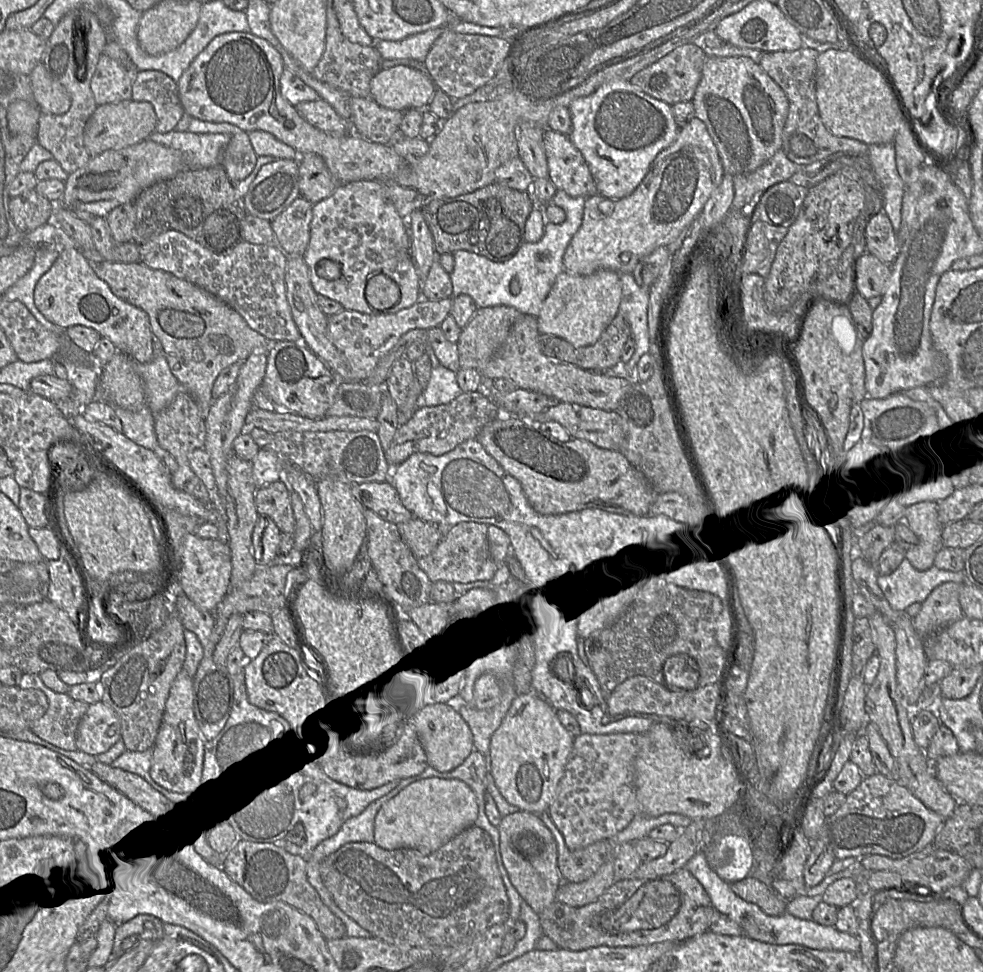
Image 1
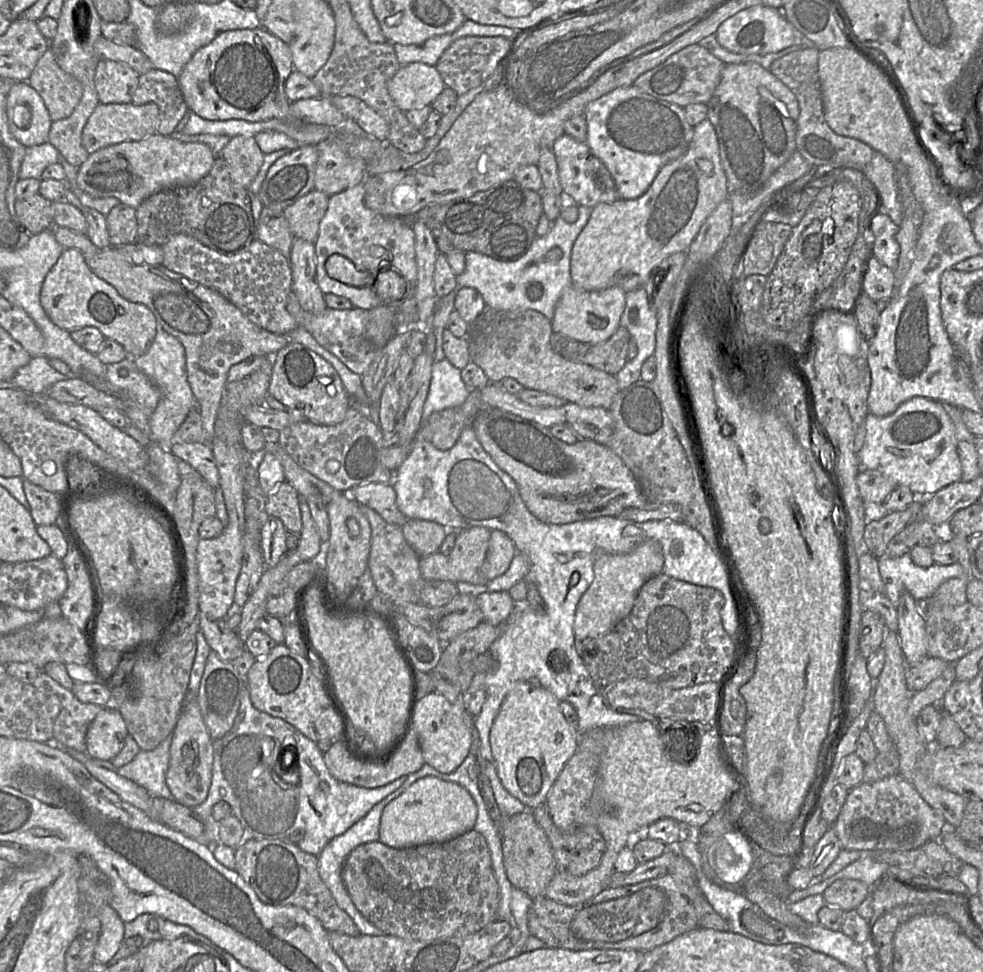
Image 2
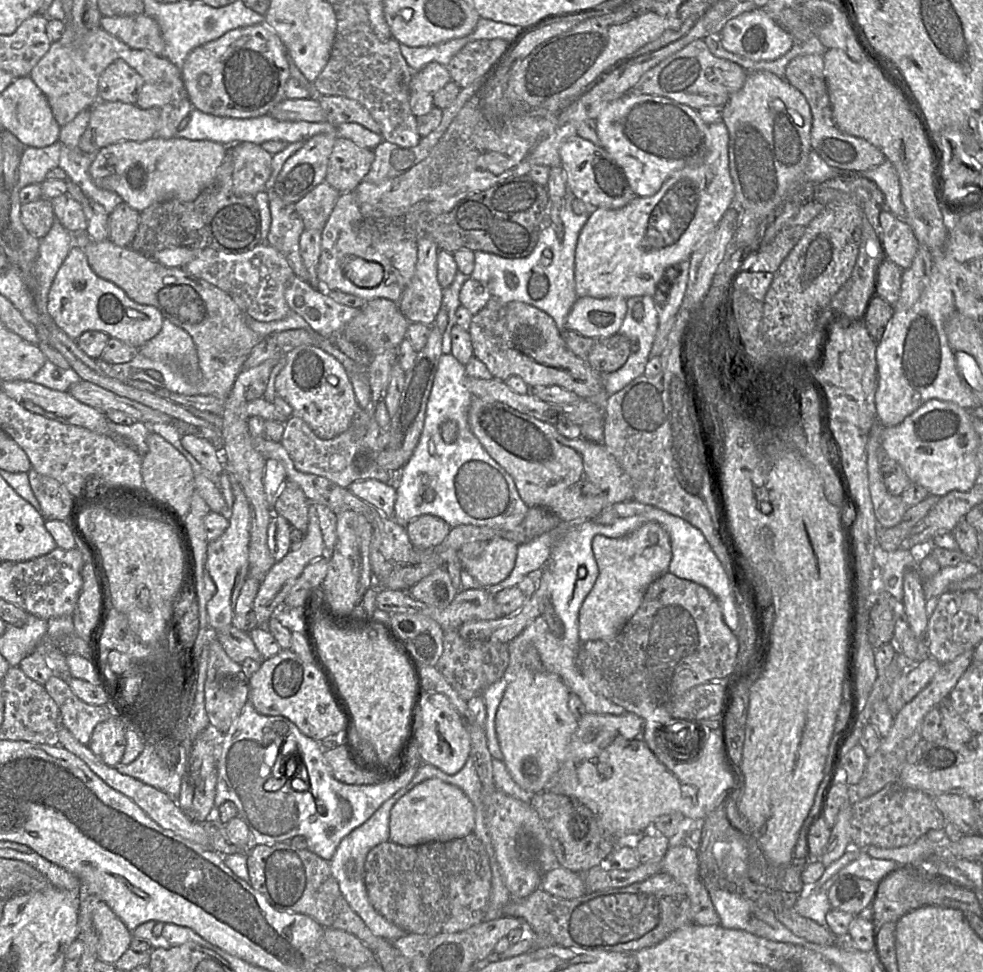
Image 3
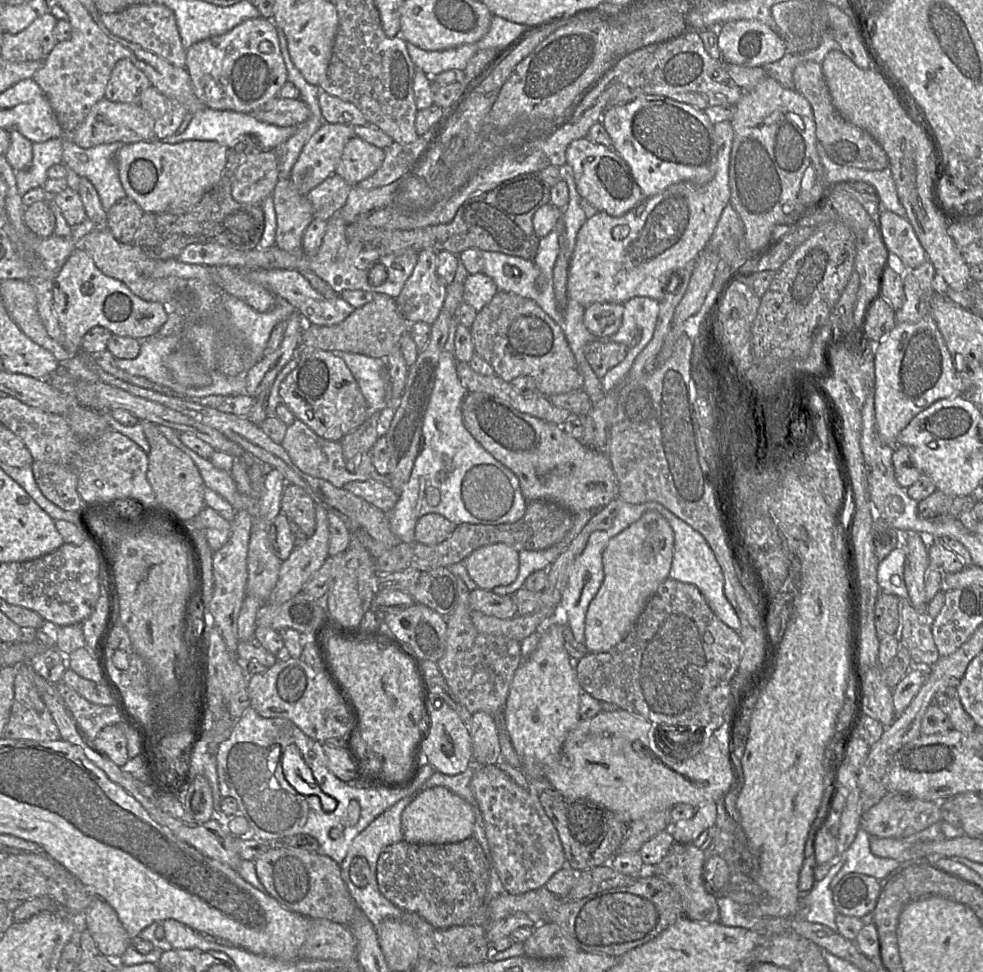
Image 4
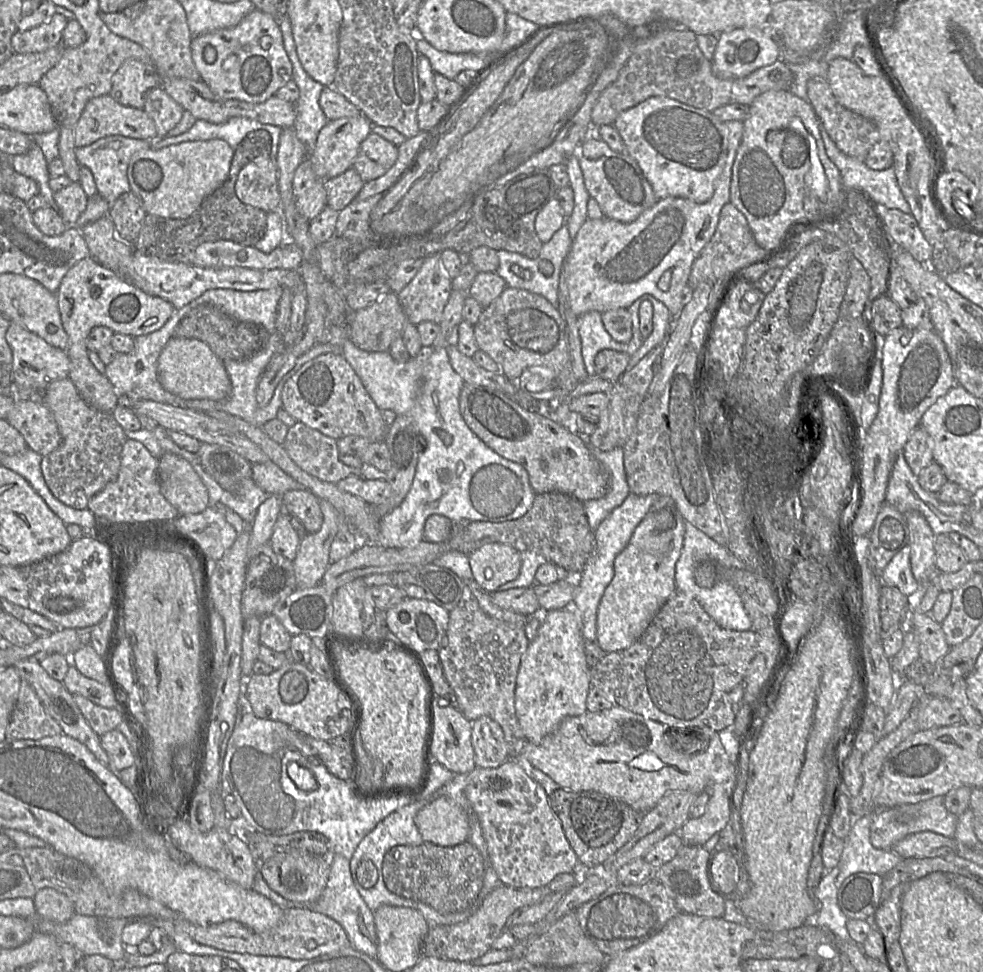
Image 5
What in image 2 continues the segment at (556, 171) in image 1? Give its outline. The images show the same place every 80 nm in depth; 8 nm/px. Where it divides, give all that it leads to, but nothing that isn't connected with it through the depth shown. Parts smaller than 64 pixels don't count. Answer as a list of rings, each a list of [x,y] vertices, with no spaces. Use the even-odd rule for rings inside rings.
[[[563,134],[557,138],[551,148],[558,169],[558,176],[563,193],[571,197],[577,205],[593,208],[600,203],[611,203],[620,199],[616,184],[609,170],[597,158],[585,142]]]

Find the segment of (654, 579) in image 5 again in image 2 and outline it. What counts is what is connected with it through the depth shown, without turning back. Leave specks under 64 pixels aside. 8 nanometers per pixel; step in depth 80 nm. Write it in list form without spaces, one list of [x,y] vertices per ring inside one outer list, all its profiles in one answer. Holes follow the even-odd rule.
[[[645,541],[627,554],[598,553],[594,562],[594,579],[579,600],[574,620],[575,638],[595,638],[611,631],[632,610],[640,588],[651,577],[662,573],[664,556],[656,541]]]

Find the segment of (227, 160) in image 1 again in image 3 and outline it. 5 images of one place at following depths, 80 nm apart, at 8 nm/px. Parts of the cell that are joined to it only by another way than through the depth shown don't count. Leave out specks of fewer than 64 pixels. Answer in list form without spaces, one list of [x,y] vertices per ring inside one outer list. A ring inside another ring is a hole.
[[[241,142],[227,148],[233,158],[235,193],[255,196],[266,190],[272,172],[272,154],[252,142]]]

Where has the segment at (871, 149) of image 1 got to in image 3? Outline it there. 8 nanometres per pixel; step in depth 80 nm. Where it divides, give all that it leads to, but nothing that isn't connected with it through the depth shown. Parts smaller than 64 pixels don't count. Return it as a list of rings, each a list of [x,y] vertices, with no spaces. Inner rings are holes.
[[[886,159],[875,168],[857,171],[856,174],[873,181],[883,194],[885,209],[907,223],[906,210],[901,201],[899,176],[889,160]]]

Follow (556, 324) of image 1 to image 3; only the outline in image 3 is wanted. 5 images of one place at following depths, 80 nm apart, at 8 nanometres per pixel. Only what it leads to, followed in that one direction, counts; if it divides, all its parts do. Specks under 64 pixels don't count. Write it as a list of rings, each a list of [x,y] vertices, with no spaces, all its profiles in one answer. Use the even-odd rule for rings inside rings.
[[[577,297],[566,320],[566,329],[589,338],[608,338],[618,333],[626,313],[626,299],[621,297]]]

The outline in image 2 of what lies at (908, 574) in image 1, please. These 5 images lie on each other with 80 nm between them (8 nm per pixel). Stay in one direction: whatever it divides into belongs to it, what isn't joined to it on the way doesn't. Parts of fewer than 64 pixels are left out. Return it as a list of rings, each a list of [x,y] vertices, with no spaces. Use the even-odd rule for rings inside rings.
[[[909,553],[898,558],[882,556],[879,558],[879,572],[885,594],[896,606],[904,593],[910,593],[916,601],[930,599],[944,582],[967,575],[960,563],[918,567]]]

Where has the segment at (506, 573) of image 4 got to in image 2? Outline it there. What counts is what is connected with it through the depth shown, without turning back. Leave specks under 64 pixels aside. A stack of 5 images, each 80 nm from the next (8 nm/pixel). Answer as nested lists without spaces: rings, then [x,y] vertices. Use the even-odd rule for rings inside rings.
[[[491,530],[489,547],[482,565],[482,574],[491,581],[504,574],[509,568],[516,547],[511,538],[500,530]]]

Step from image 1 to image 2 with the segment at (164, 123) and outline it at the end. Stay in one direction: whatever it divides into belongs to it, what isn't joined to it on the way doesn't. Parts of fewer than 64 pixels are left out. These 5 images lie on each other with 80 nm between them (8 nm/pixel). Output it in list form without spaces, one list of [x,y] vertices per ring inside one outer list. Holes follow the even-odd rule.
[[[152,69],[139,76],[132,103],[155,103],[158,106],[159,121],[156,133],[164,136],[173,135],[176,126],[189,111],[178,78],[159,69]]]

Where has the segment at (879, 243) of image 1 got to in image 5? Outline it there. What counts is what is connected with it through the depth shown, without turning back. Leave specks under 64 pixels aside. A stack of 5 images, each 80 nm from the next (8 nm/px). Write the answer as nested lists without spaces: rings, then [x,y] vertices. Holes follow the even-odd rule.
[[[883,209],[884,227],[891,244],[909,252],[920,263],[929,263],[933,247],[924,237],[911,213],[898,209]]]

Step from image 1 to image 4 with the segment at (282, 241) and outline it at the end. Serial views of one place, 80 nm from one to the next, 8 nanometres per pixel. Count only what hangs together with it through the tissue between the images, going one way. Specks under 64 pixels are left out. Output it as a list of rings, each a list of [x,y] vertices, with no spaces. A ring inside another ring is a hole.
[[[332,174],[310,190],[306,196],[312,204],[314,219],[327,221],[346,204],[352,186],[341,176]]]

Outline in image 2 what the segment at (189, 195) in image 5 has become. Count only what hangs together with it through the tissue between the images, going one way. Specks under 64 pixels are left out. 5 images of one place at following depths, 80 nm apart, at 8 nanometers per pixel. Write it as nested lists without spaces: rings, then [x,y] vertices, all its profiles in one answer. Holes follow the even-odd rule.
[[[158,133],[140,141],[112,144],[89,154],[78,168],[77,187],[96,198],[114,197],[137,208],[147,197],[164,189],[190,186],[208,174],[216,160],[211,148]]]

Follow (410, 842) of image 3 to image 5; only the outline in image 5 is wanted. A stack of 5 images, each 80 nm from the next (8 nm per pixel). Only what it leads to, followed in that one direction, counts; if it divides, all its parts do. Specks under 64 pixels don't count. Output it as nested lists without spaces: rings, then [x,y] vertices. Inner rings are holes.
[[[449,797],[432,798],[416,815],[424,843],[455,846],[468,841],[470,825],[465,810]]]

